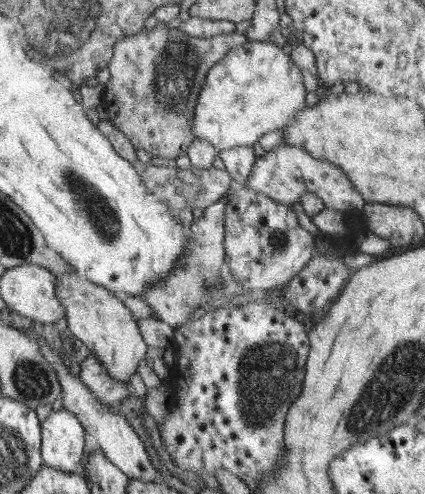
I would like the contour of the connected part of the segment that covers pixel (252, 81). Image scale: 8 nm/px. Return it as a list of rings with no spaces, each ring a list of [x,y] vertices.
[[[248,40],[245,44],[229,51],[229,54],[208,72],[195,108],[194,132],[197,139],[213,143],[219,152],[223,149],[252,147],[267,132],[289,127],[294,123],[295,116],[303,112],[308,105],[303,69],[293,62],[293,58],[283,48],[269,40]]]

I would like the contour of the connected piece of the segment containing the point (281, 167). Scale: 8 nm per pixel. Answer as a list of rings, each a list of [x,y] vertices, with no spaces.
[[[285,143],[273,147],[265,155],[261,155],[257,159],[247,183],[241,187],[253,188],[257,192],[263,192],[269,198],[285,205],[300,202],[301,196],[304,196],[307,192],[321,196],[321,200],[325,202],[327,208],[344,213],[361,212],[366,205],[363,194],[355,189],[349,175],[339,165],[335,165],[333,161],[317,159],[311,153],[305,151],[303,147],[285,145]]]

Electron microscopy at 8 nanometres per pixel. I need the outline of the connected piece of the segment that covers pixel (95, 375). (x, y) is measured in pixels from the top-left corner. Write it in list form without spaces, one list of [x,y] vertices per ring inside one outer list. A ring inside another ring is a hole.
[[[90,356],[81,365],[80,378],[104,405],[122,404],[133,392],[129,383],[117,381],[99,358]]]

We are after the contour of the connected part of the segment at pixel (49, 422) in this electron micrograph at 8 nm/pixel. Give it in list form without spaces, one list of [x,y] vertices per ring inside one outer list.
[[[67,409],[51,412],[42,422],[42,456],[44,463],[62,472],[82,473],[81,460],[85,456],[84,424]]]

